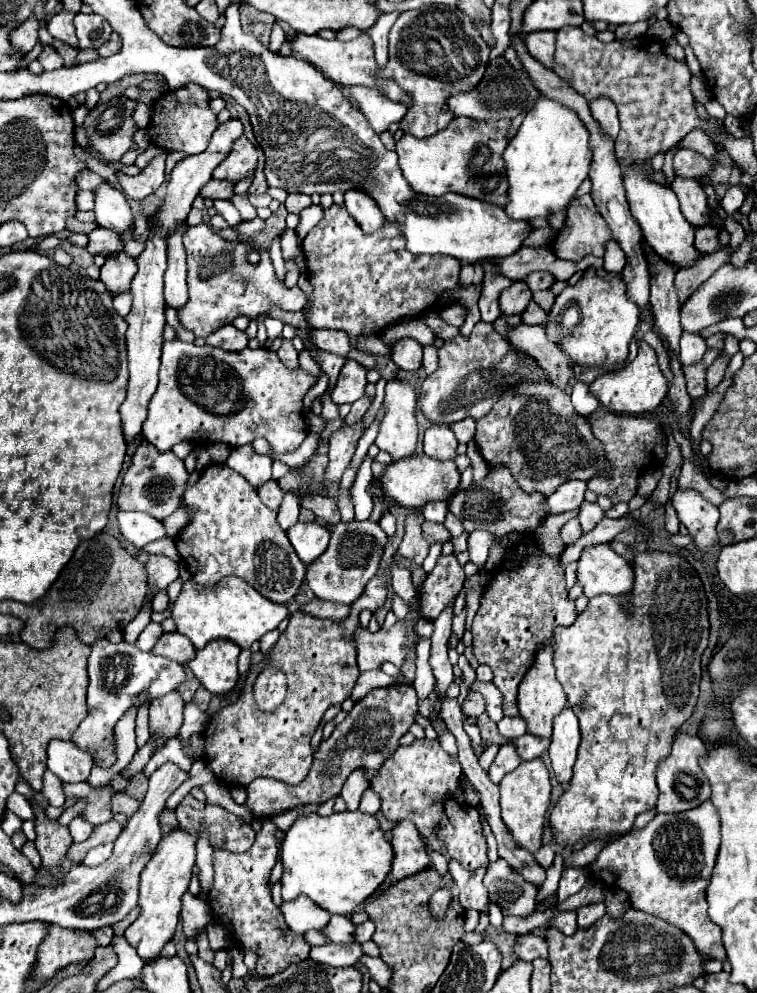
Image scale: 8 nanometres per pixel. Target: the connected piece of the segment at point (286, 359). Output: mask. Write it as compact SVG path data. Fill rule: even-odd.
M282 340L282 346L278 350L278 358L284 362L286 368L298 368L298 352L290 340Z

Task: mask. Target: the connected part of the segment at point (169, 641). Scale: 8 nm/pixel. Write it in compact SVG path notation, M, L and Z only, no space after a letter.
M164 632L158 638L158 642L154 644L152 654L172 658L178 664L186 664L186 662L190 662L196 656L196 648L182 634L178 634L178 632Z

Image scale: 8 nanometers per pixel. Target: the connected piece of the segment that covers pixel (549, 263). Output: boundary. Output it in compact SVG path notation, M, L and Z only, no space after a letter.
M522 246L512 256L496 260L496 264L500 266L502 274L510 280L524 280L524 276L528 276L536 270L552 272L556 280L568 280L574 272L580 272L580 270L586 270L586 268L596 268L596 272L600 276L614 276L614 274L608 274L602 268L602 258L586 256L582 262L560 260L560 258L554 256L554 252L548 246L540 246L540 248Z

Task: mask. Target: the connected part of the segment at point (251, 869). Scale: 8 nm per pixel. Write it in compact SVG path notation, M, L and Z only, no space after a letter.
M264 820L262 830L256 834L256 840L248 852L236 854L226 848L214 848L214 882L206 898L212 908L212 920L228 928L244 950L254 950L260 956L256 970L252 972L258 976L278 974L292 962L306 960L310 950L310 944L286 926L284 916L280 908L274 906L268 890L268 876L278 860L276 832L276 824L272 820Z

